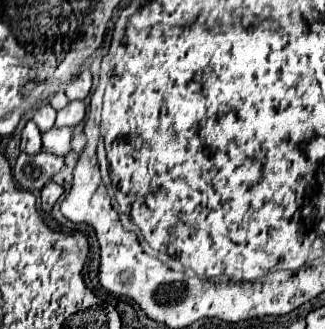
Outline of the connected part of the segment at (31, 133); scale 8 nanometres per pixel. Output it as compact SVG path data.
M28 121L24 131L22 131L22 143L20 143L20 149L26 151L28 155L32 155L34 151L40 151L42 149L42 141L40 141L40 129L36 127L34 121Z

